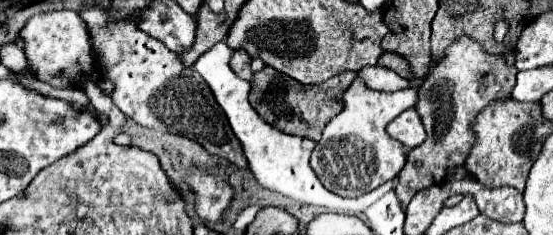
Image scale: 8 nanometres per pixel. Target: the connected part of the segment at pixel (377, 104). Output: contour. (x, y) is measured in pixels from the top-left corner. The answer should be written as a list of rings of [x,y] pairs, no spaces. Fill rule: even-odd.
[[[355,79],[345,91],[345,107],[323,129],[323,137],[311,155],[311,169],[319,181],[341,197],[359,197],[377,189],[389,179],[395,179],[405,165],[405,147],[391,139],[385,131],[387,123],[415,105],[417,87],[407,87],[393,93],[373,91],[363,81]]]

